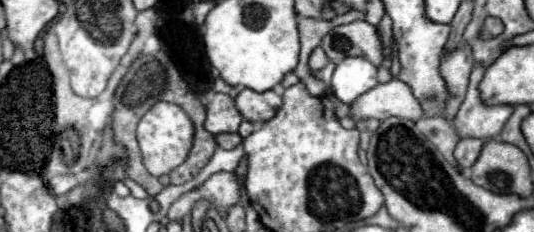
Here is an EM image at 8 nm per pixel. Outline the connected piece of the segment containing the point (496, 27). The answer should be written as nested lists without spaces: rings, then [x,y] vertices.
[[[487,17],[483,23],[483,29],[481,29],[481,37],[491,39],[491,37],[497,37],[501,33],[503,33],[503,23],[497,17]]]

